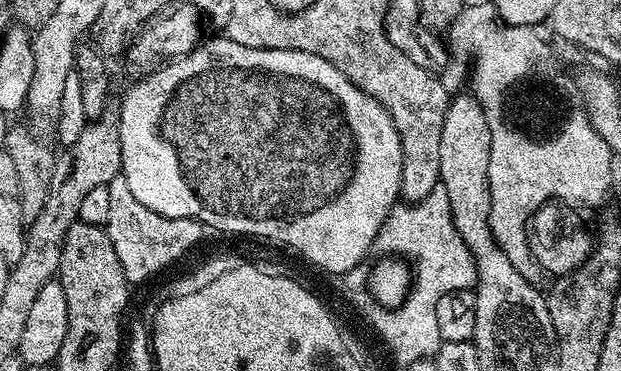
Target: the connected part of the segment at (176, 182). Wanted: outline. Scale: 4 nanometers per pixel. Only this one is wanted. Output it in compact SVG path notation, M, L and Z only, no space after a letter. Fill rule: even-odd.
M220 36L212 42L204 41L195 47L189 53L168 61L166 64L160 65L158 68L152 69L150 72L144 73L143 78L136 86L131 86L127 90L127 95L119 102L119 114L117 113L117 121L119 123L119 131L121 132L121 164L123 169L121 176L125 180L129 180L129 192L133 192L133 196L137 196L137 200L141 200L141 204L145 204L145 208L149 208L153 212L157 212L161 216L173 216L181 214L184 216L198 216L198 218L207 218L207 223L217 226L227 226L227 230L240 230L241 232L253 232L255 234L275 234L275 238L285 240L291 245L295 254L299 253L301 257L308 258L315 266L327 270L328 275L345 274L350 269L360 265L359 261L366 256L375 246L375 238L379 235L379 229L389 216L389 212L400 201L401 195L401 168L403 167L403 149L401 148L401 140L397 128L393 124L393 120L389 116L386 108L377 100L373 100L373 96L369 96L365 92L361 92L361 88L357 88L349 79L341 72L337 72L337 68L333 68L333 64L329 64L329 60L321 60L321 56L310 54L309 52L297 52L296 50L262 50L261 48L245 48L245 44L237 44L232 38Z

